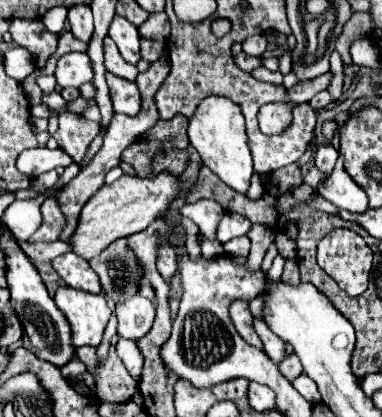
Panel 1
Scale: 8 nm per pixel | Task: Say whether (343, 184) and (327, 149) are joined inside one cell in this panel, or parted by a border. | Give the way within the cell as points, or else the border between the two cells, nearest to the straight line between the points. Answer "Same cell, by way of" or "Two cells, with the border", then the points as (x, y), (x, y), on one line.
Two cells, with the border (325, 177), (328, 177), (330, 176), (330, 174), (332, 174), (337, 159), (340, 158)

